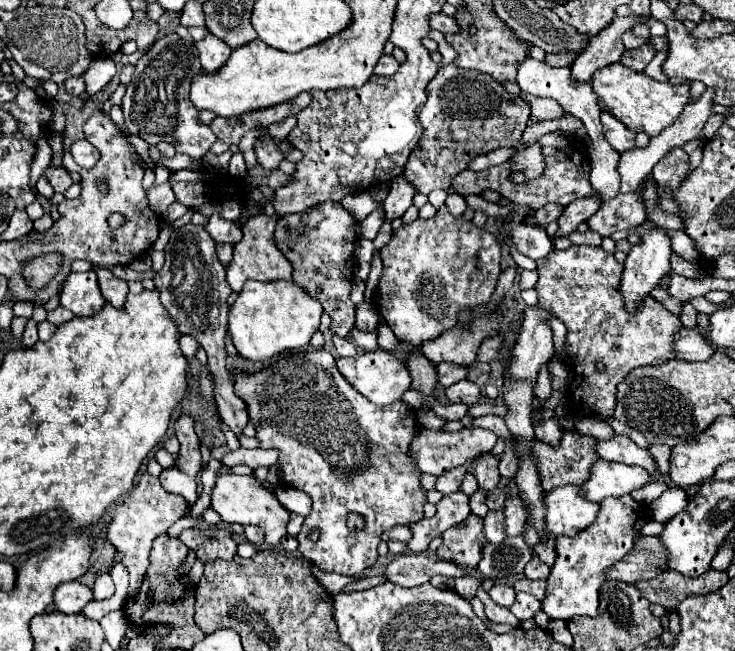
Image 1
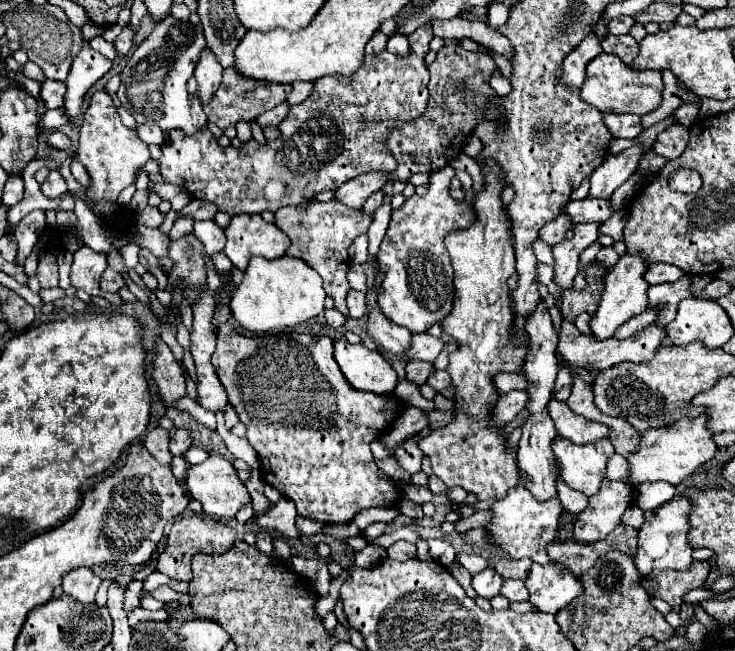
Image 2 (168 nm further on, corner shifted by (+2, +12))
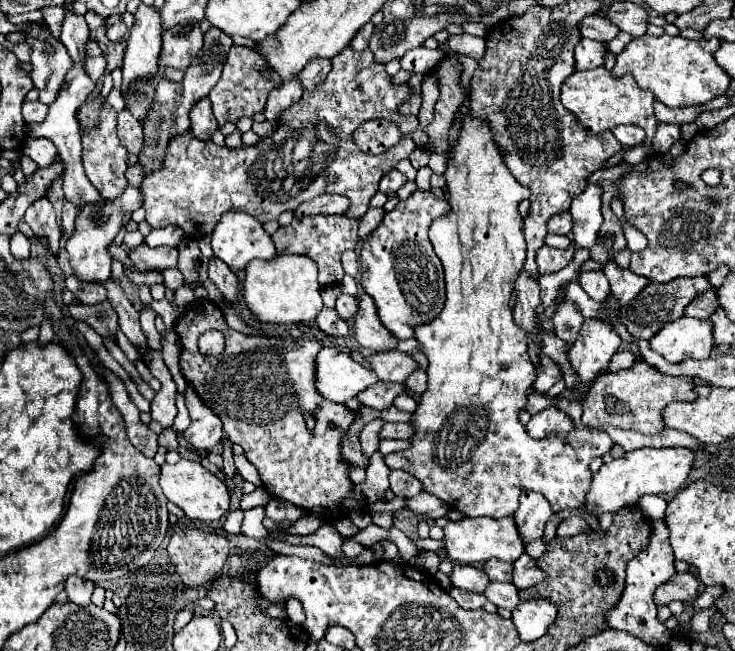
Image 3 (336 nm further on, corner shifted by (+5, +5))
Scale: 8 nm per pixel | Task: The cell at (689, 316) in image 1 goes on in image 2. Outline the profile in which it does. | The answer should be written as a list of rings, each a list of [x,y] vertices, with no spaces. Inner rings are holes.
[[[690,278],[670,284],[652,286],[648,292],[648,308],[658,308],[658,324],[666,326],[676,318],[678,302],[690,296]]]

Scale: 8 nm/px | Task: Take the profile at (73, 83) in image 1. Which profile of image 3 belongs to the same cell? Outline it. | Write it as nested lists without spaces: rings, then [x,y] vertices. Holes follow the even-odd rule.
[[[25,101],[21,113],[23,113],[25,123],[29,125],[29,123],[41,123],[47,117],[47,111],[49,111],[49,107],[39,101]]]

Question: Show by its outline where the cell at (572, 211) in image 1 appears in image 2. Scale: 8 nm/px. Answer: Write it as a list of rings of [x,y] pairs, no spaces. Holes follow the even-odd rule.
[[[560,212],[554,220],[550,220],[550,222],[542,228],[540,238],[542,238],[544,242],[548,242],[550,246],[554,246],[554,244],[558,244],[558,242],[564,240],[564,234],[566,234],[566,230],[568,230],[570,226],[572,226],[572,218],[570,218],[566,212]]]

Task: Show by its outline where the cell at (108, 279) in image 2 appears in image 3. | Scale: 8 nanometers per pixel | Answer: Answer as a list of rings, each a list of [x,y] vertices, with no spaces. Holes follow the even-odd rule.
[[[75,275],[67,277],[67,289],[73,291],[75,297],[85,305],[95,305],[107,299],[107,291],[103,291],[99,283],[85,283],[85,281],[79,281]]]

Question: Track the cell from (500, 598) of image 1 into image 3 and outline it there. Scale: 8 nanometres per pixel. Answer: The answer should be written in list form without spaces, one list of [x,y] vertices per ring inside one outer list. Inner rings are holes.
[[[455,565],[451,575],[449,575],[453,587],[463,589],[463,591],[473,591],[473,593],[483,593],[483,587],[487,587],[489,577],[483,569],[477,569],[473,565]]]

